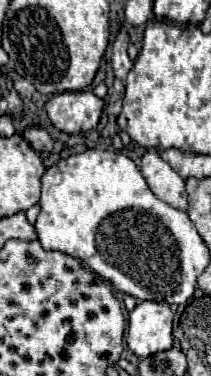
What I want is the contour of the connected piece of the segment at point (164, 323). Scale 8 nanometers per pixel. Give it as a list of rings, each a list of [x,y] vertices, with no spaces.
[[[139,302],[133,312],[129,312],[129,332],[127,332],[127,346],[139,356],[147,358],[157,352],[165,352],[173,346],[173,312],[169,304],[159,304],[159,302]]]

